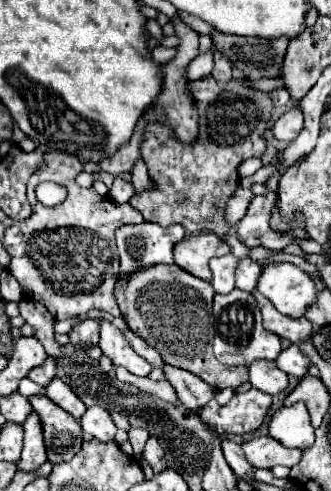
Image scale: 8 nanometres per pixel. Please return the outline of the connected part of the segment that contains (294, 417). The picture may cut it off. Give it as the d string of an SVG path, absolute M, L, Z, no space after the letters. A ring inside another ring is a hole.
M295 403L291 407L281 407L279 411L275 411L269 423L269 435L287 447L311 447L315 437L305 403Z

